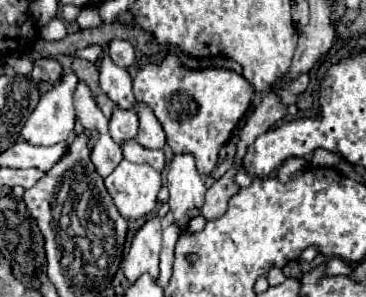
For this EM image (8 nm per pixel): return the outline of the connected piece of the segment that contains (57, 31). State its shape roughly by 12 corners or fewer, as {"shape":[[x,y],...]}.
{"shape":[[52,19],[40,29],[44,41],[60,41],[66,27],[60,19]]}

